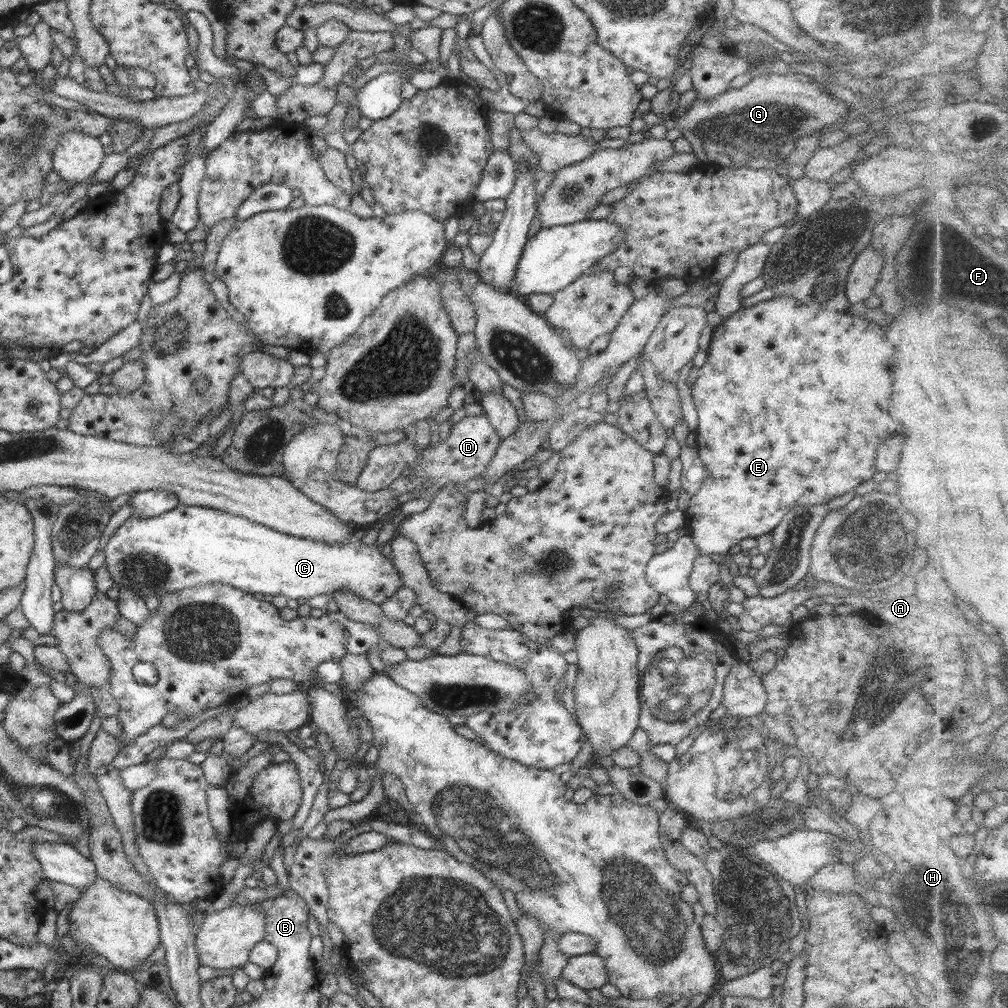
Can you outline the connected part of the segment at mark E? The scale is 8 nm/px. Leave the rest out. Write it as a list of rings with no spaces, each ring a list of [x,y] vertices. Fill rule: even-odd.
[[[781,292],[777,297],[752,306],[740,306],[719,323],[711,333],[704,364],[697,368],[697,378],[689,387],[691,398],[697,411],[698,424],[694,431],[699,459],[708,476],[701,487],[690,496],[689,506],[684,511],[687,536],[695,544],[700,555],[727,555],[729,548],[737,545],[744,538],[754,538],[770,533],[779,521],[795,506],[813,506],[826,504],[835,496],[854,490],[862,482],[871,479],[875,472],[874,463],[877,448],[891,436],[895,435],[896,422],[886,412],[887,398],[891,395],[891,368],[895,368],[895,348],[889,344],[886,330],[862,316],[850,315],[845,311],[824,309],[815,303],[801,303]]]

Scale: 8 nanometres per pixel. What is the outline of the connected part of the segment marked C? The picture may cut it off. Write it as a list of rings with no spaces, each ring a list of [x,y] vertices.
[[[177,504],[171,510],[151,518],[130,515],[110,537],[103,551],[105,568],[115,586],[131,589],[131,593],[135,592],[141,600],[151,595],[159,598],[165,590],[177,591],[207,583],[223,583],[249,594],[259,592],[262,595],[286,596],[291,600],[307,600],[319,594],[330,598],[331,592],[345,590],[379,605],[401,587],[399,573],[391,559],[384,558],[375,544],[366,546],[355,539],[340,544],[324,544],[294,538],[246,518],[203,506]]]

